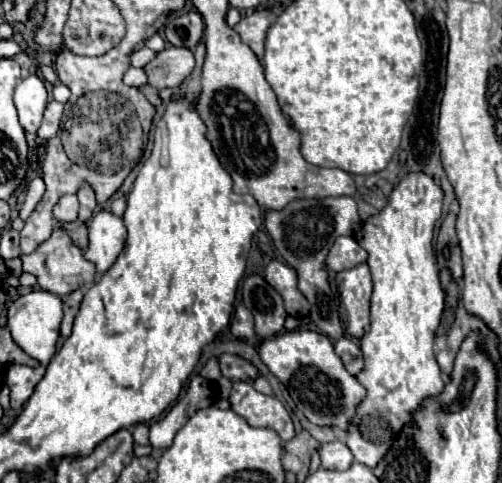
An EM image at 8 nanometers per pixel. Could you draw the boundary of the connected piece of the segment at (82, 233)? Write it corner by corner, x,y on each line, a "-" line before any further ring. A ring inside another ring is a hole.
76,220
76,222
70,222
70,224
64,224
64,228
66,228
68,236
74,240
74,244
78,248
86,250
86,246
88,246
88,228
86,228
86,224

